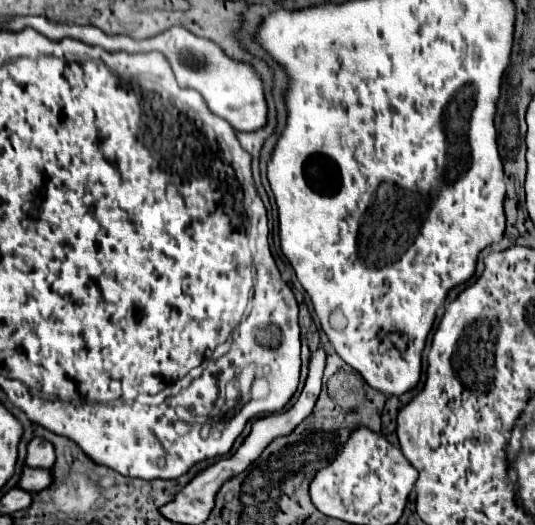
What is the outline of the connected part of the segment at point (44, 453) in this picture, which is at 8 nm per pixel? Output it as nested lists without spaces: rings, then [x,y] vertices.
[[[34,438],[28,444],[28,454],[26,454],[26,466],[28,468],[44,468],[50,470],[54,466],[54,448],[50,442],[42,440],[42,438]]]

